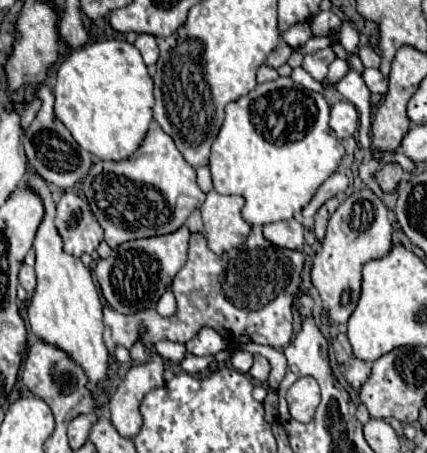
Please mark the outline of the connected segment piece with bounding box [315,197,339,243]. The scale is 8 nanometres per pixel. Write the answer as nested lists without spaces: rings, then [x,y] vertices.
[[[333,197],[333,199],[329,199],[329,201],[315,213],[315,235],[317,235],[317,241],[319,241],[319,243],[323,241],[327,221],[329,221],[329,217],[333,215],[333,211],[335,211],[337,207],[339,207],[339,201]]]

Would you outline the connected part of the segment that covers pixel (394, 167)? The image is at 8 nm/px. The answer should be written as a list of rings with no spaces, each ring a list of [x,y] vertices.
[[[385,163],[383,169],[377,173],[377,181],[383,191],[393,191],[401,179],[409,179],[411,173],[403,171],[397,163]]]

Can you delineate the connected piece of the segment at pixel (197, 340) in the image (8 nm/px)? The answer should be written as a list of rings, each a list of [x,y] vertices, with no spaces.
[[[201,327],[197,331],[197,335],[185,343],[185,347],[191,355],[207,357],[207,355],[215,355],[215,353],[223,351],[227,347],[227,341],[215,329]]]

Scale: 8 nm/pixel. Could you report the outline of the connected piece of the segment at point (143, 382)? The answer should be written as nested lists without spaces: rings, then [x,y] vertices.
[[[153,353],[147,363],[133,365],[127,371],[125,379],[113,389],[113,397],[109,399],[109,413],[121,437],[135,437],[141,431],[143,419],[139,405],[151,389],[165,385],[163,373],[165,361],[161,355]]]

